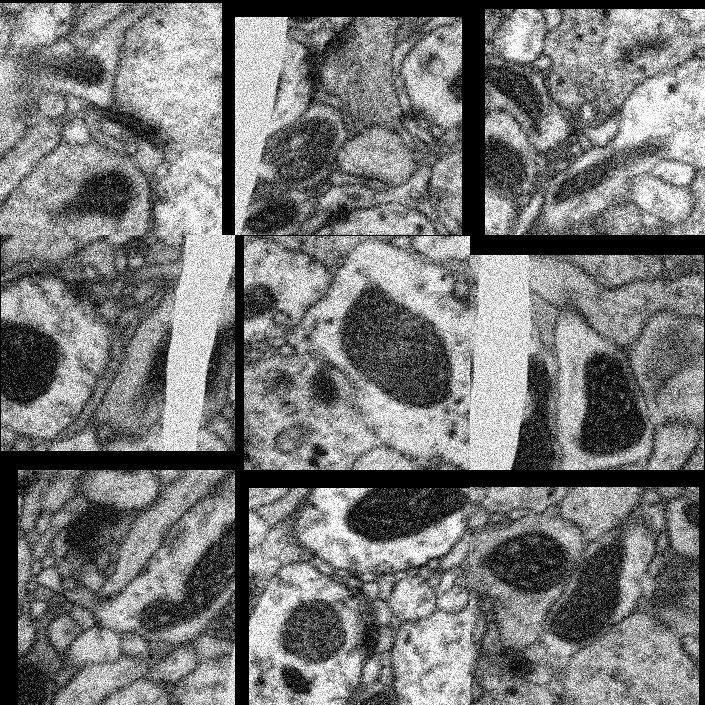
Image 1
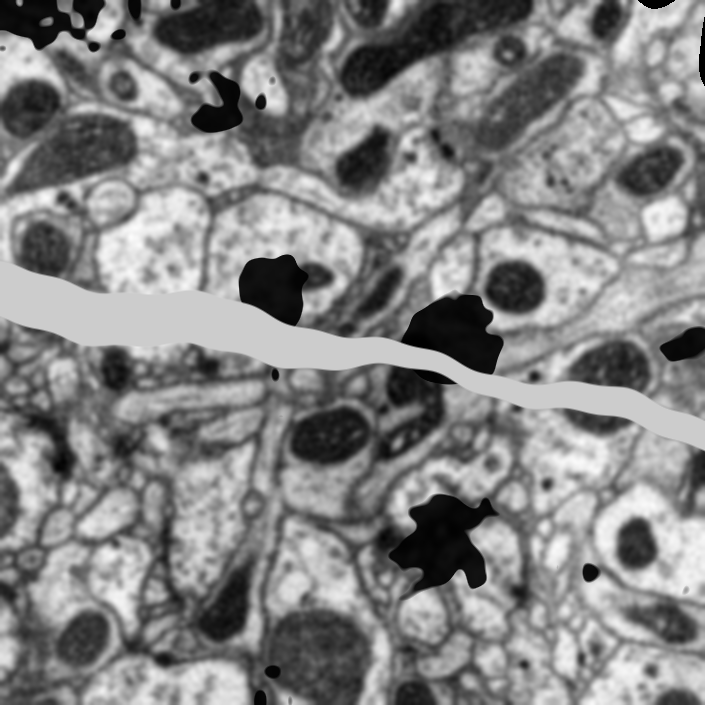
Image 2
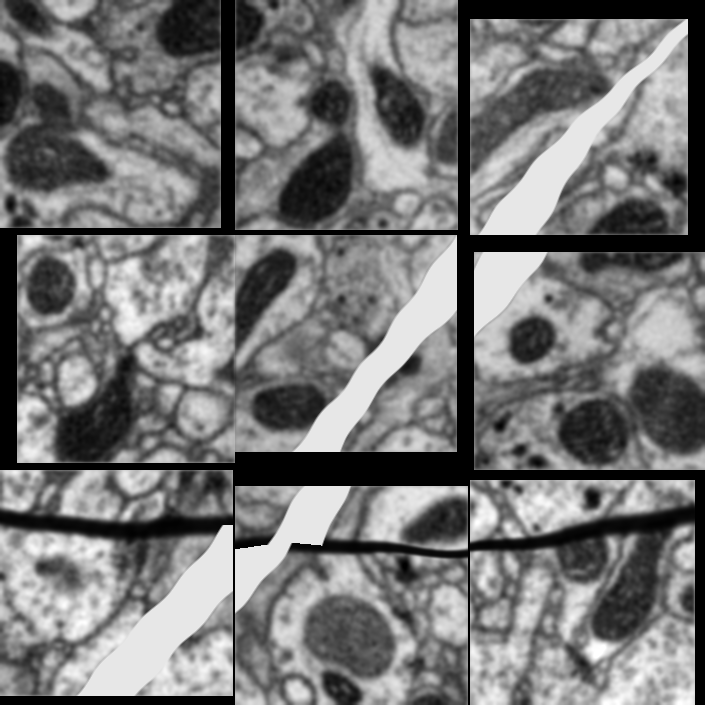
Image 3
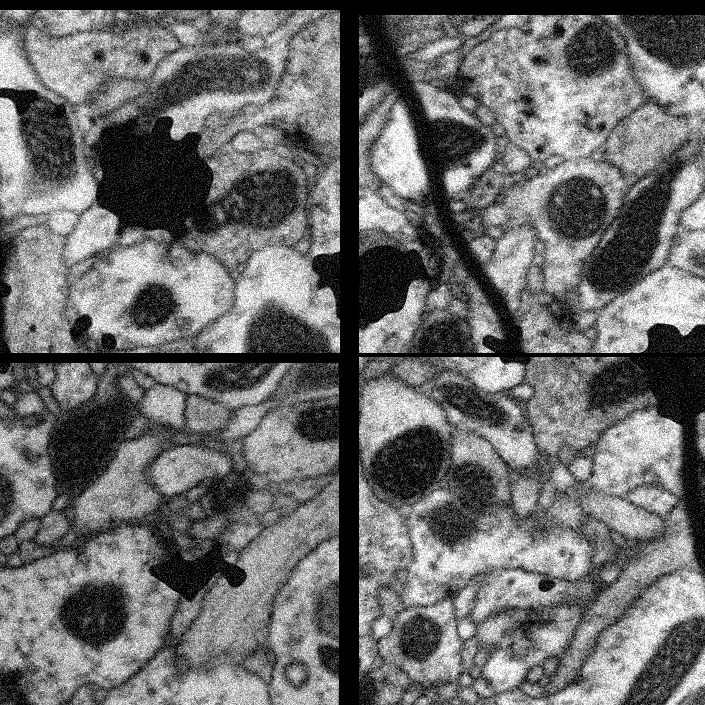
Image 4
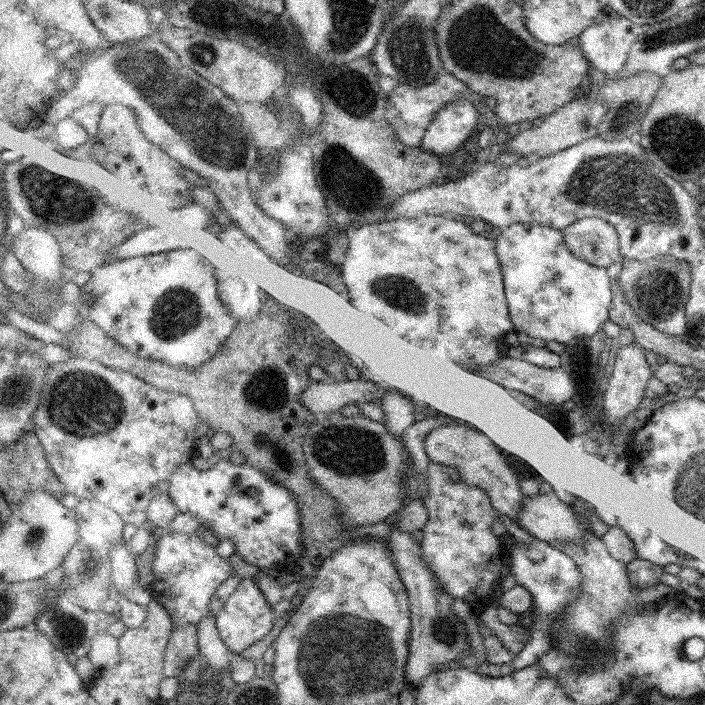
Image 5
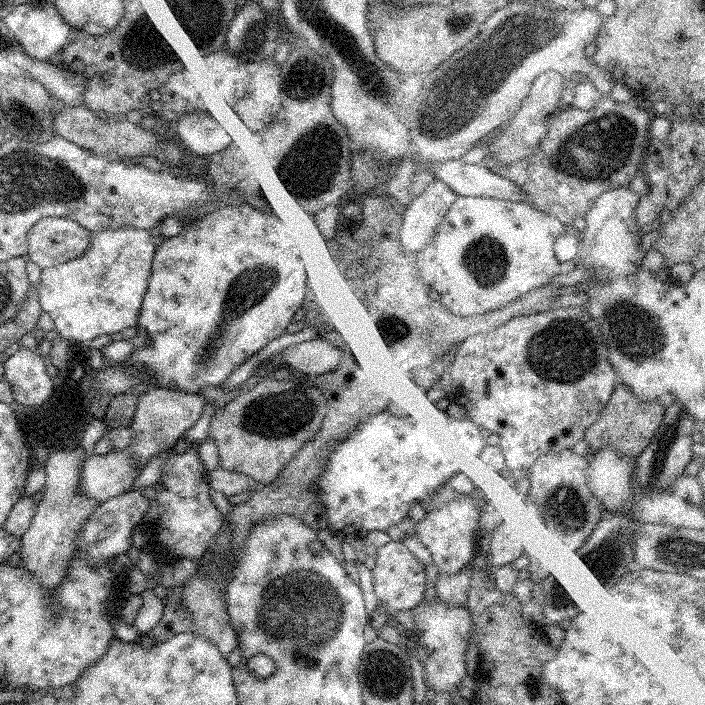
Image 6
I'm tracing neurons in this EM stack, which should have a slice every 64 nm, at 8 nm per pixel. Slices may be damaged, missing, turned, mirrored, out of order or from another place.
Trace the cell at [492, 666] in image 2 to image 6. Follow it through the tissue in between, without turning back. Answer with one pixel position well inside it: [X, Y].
[453, 589]

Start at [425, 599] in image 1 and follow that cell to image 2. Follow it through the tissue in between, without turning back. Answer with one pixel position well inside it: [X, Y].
[423, 614]

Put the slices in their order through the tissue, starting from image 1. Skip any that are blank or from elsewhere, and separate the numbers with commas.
1, 4, 3, 6, 5, 2

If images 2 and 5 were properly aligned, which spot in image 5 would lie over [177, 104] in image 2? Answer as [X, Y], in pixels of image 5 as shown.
[534, 135]

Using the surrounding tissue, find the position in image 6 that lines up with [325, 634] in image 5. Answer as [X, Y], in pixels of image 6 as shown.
[317, 594]

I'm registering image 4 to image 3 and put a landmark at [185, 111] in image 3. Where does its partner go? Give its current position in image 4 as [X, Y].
[601, 470]

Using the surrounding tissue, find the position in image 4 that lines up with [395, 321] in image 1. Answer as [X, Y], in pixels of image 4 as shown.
[290, 329]

